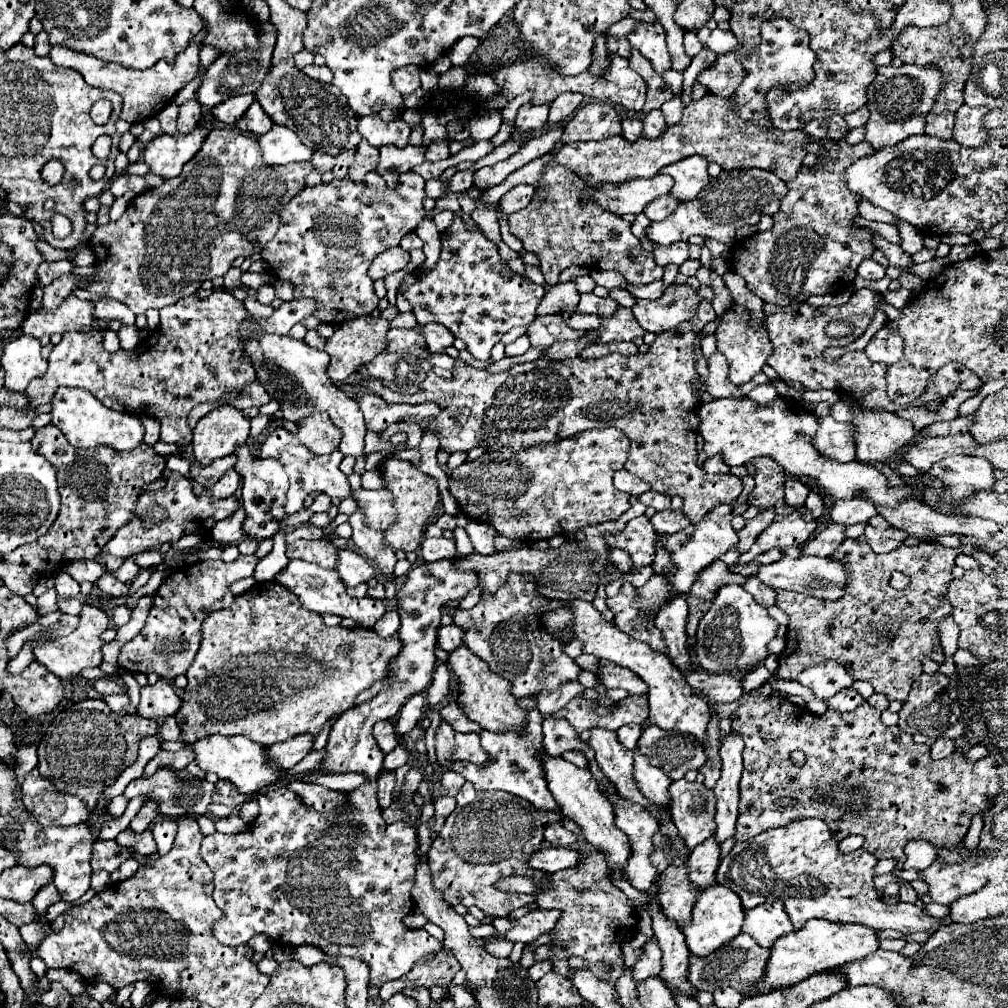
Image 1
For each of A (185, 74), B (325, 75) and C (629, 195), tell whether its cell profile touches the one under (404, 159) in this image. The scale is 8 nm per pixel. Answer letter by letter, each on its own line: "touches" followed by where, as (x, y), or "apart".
A: apart
B: apart
C: apart

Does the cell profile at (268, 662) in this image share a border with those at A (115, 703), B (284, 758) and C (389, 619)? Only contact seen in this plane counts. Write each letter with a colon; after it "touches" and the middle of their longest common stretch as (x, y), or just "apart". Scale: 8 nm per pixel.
A: apart
B: touches (290, 738)
C: touches (383, 636)

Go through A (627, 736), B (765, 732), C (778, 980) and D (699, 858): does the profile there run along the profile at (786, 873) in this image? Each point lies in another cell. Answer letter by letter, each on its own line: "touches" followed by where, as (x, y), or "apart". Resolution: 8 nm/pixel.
A: apart
B: touches (791, 822)
C: touches (839, 922)
D: touches (715, 873)

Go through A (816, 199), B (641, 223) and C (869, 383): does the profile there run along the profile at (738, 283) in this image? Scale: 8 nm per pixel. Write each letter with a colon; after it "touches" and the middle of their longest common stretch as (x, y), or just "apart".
A: touches (747, 285)
B: apart
C: touches (763, 314)

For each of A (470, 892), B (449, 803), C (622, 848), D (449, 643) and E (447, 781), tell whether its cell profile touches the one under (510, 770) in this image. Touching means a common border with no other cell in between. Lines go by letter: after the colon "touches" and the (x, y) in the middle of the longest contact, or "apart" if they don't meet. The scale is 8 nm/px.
A: touches (511, 794)
B: apart
C: touches (546, 780)
D: apart
E: touches (459, 774)

